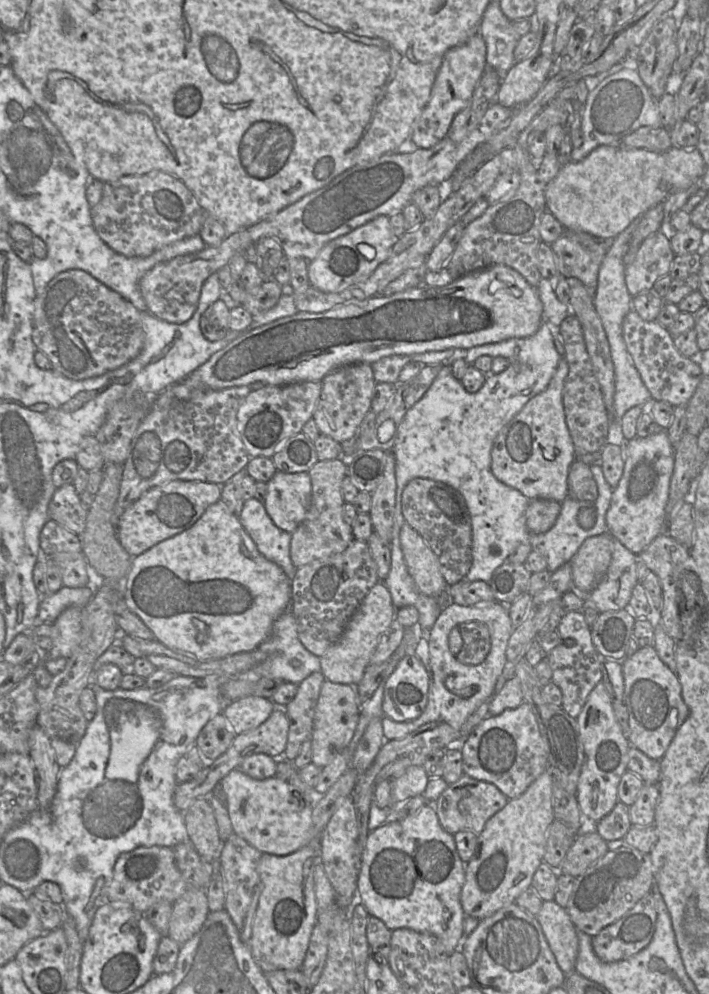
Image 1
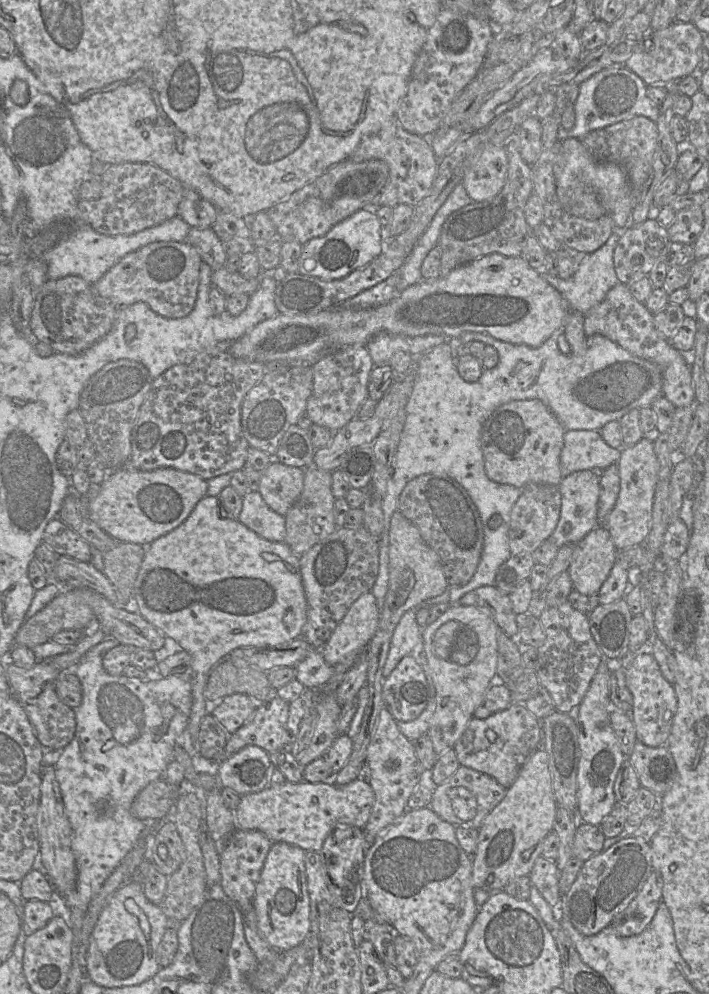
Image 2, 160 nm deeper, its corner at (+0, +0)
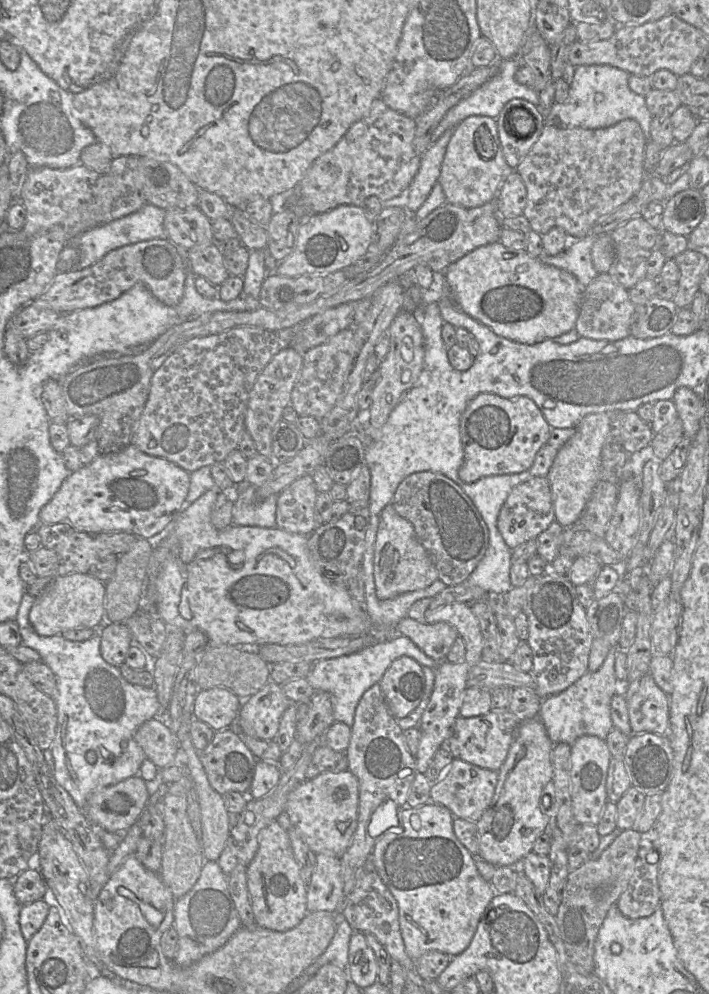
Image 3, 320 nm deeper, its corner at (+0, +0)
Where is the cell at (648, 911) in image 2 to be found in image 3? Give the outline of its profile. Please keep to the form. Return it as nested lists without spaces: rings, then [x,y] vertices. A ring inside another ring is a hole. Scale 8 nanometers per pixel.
[[[652,830],[641,833],[633,876],[617,902],[623,916],[630,919],[644,918],[660,907],[659,866],[660,854],[654,845]]]

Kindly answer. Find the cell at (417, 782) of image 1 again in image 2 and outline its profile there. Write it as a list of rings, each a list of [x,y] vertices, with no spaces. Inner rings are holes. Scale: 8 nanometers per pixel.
[[[385,705],[380,711],[367,749],[364,777],[361,778],[369,782],[375,793],[370,818],[362,829],[367,842],[367,850],[384,828],[394,824],[405,813],[409,797],[425,778],[426,770],[417,757],[414,743],[399,730],[396,722]]]

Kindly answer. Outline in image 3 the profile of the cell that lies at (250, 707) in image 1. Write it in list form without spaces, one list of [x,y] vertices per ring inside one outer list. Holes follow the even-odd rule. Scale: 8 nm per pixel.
[[[225,687],[200,689],[195,699],[194,718],[207,723],[215,731],[227,729],[237,722],[241,705],[242,699]]]

